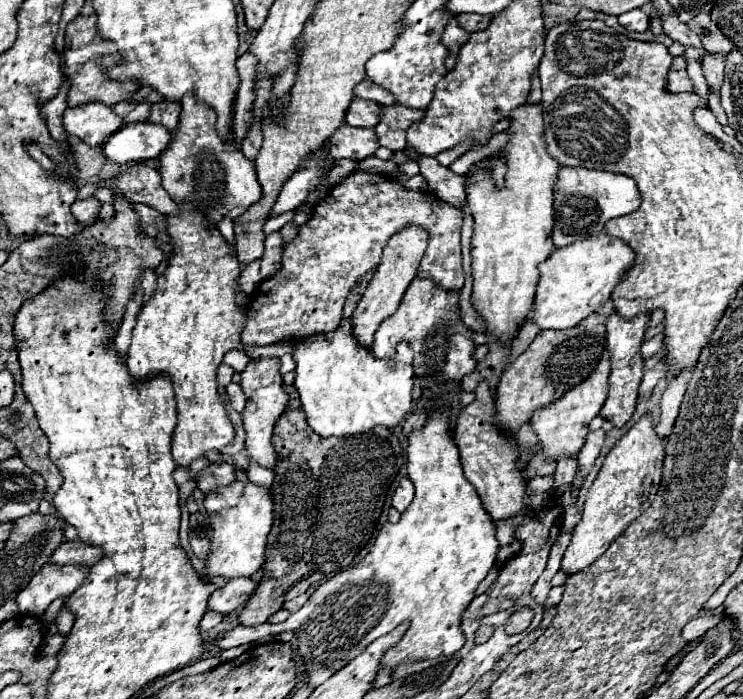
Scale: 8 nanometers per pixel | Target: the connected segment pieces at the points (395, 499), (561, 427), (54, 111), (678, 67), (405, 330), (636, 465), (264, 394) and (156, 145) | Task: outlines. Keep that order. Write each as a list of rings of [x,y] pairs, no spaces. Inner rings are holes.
[[[404,477],[395,489],[392,497],[392,507],[396,508],[398,512],[404,512],[410,506],[414,495],[415,488],[412,481],[408,477]]]
[[[606,350],[602,354],[600,362],[596,364],[596,368],[576,388],[570,388],[562,398],[538,408],[532,414],[532,426],[536,430],[538,440],[544,446],[544,454],[548,458],[558,460],[560,456],[576,456],[580,452],[580,448],[584,446],[586,434],[588,434],[588,424],[594,416],[598,416],[598,412],[608,396],[608,374],[610,374],[610,354]]]
[[[68,78],[64,80],[64,86],[62,86],[62,90],[58,92],[58,96],[52,98],[52,100],[48,100],[48,102],[42,106],[42,114],[44,114],[46,122],[48,122],[50,134],[54,134],[54,138],[60,140],[60,142],[68,140],[68,136],[66,136],[66,132],[64,132],[64,128],[62,128],[62,114],[64,114],[64,110],[68,108],[68,104],[66,104],[66,92],[68,92]]]
[[[684,56],[674,58],[674,64],[668,74],[668,88],[672,88],[672,92],[694,92],[694,84],[690,82],[690,78],[686,74]]]
[[[416,276],[410,282],[408,290],[404,292],[404,298],[398,310],[378,326],[374,334],[374,344],[372,344],[374,356],[376,358],[392,356],[400,340],[406,340],[414,350],[420,350],[426,346],[426,338],[438,338],[438,370],[446,378],[460,384],[460,378],[472,372],[476,366],[476,360],[472,358],[472,352],[476,346],[472,342],[470,328],[466,328],[462,322],[462,314],[458,310],[458,300],[460,300],[458,292],[460,290],[454,292],[454,290],[440,288],[432,278]]]
[[[642,416],[634,428],[630,428],[628,434],[624,434],[616,446],[610,450],[610,454],[604,458],[604,464],[594,480],[594,484],[590,486],[588,494],[586,494],[586,502],[584,502],[584,510],[582,510],[582,520],[576,524],[574,532],[572,532],[572,540],[570,540],[570,546],[562,558],[562,572],[566,572],[568,576],[570,574],[576,574],[576,572],[582,572],[584,568],[588,568],[590,564],[594,564],[606,550],[608,546],[612,544],[612,540],[616,536],[620,536],[626,526],[636,520],[652,502],[654,502],[654,496],[660,488],[660,476],[662,476],[662,464],[664,464],[664,438],[660,438],[656,432],[654,432],[654,422],[650,420],[650,416]]]
[[[252,358],[244,372],[240,374],[240,386],[246,396],[246,406],[242,412],[242,424],[246,430],[246,450],[250,458],[254,458],[264,468],[276,466],[276,452],[272,448],[272,428],[276,420],[282,416],[282,412],[288,406],[290,396],[284,392],[284,382],[280,374],[280,360],[278,358]]]
[[[134,122],[112,134],[102,148],[108,160],[128,164],[158,158],[170,142],[172,132],[168,128],[150,122]]]

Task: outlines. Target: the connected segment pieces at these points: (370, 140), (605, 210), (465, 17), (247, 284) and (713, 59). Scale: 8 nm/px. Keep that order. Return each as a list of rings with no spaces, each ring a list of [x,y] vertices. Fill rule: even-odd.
[[[344,124],[338,128],[330,140],[328,152],[340,160],[340,158],[350,158],[350,160],[364,160],[372,156],[380,148],[378,136],[370,128],[352,128]]]
[[[562,168],[554,188],[554,232],[556,246],[566,246],[576,238],[594,236],[604,230],[604,224],[612,218],[634,212],[640,206],[640,192],[632,178],[624,174],[612,174],[588,168]]]
[[[458,14],[456,16],[458,24],[468,32],[480,32],[480,30],[486,30],[490,26],[490,20],[492,16],[480,16],[480,14]]]
[[[260,260],[252,262],[250,266],[244,266],[242,268],[242,274],[240,274],[240,292],[246,294],[246,296],[252,296],[254,294],[254,288],[260,284]]]
[[[712,52],[704,54],[702,68],[704,68],[704,76],[708,80],[708,86],[720,88],[720,84],[724,80],[724,66],[726,66],[724,54],[712,54]]]

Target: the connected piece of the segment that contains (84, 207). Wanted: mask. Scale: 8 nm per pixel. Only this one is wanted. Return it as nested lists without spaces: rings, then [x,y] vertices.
[[[90,196],[90,198],[86,198],[86,200],[74,202],[74,204],[72,204],[72,214],[76,216],[76,220],[78,220],[82,226],[90,226],[90,224],[94,224],[94,222],[98,220],[100,208],[102,208],[102,204],[100,204],[94,196]]]

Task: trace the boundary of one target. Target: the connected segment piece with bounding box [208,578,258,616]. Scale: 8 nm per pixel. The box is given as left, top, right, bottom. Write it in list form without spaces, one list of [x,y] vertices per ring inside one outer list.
[[[232,578],[226,582],[226,586],[218,588],[210,600],[208,600],[208,610],[220,612],[220,614],[230,614],[236,610],[240,604],[244,604],[256,590],[256,582],[252,578]]]

